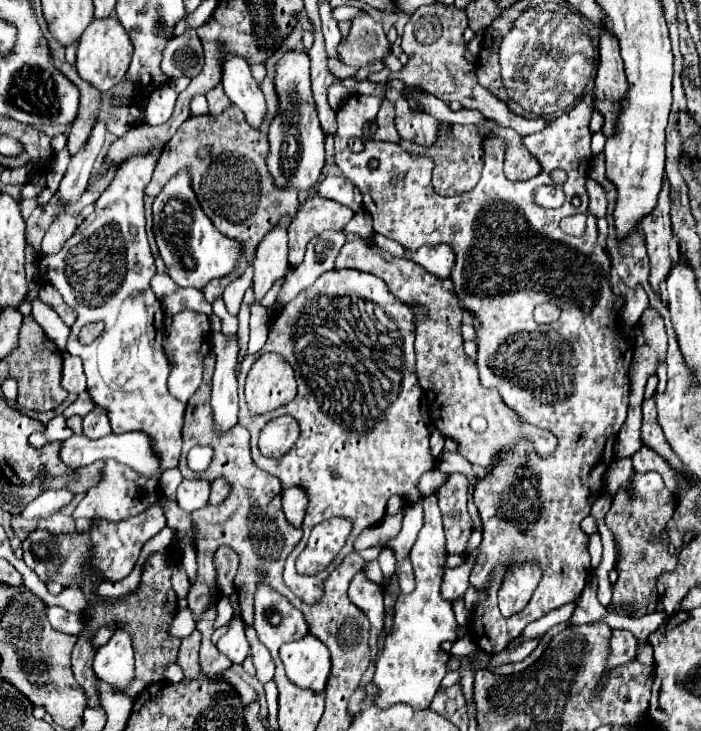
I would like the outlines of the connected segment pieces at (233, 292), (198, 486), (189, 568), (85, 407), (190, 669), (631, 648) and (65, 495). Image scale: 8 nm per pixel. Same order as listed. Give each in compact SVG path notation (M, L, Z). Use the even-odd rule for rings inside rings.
M248 265L248 267L244 269L244 273L242 273L238 279L234 279L234 281L224 289L222 299L224 299L224 303L226 303L226 307L228 307L228 311L230 311L232 315L238 313L240 303L242 303L242 297L244 297L244 291L246 291L250 285L252 285L252 267Z
M184 479L176 491L176 501L184 511L196 511L208 503L210 483L206 479Z
M188 545L188 547L186 547L186 551L184 551L182 567L186 569L188 579L194 583L194 579L196 579L196 551L192 551L192 547L190 547L190 545Z
M84 391L84 393L78 395L78 399L72 405L68 405L68 409L64 411L64 417L70 417L70 415L86 415L90 409L94 409L94 403L92 403L90 395Z
M194 631L190 637L182 639L180 643L176 663L182 667L186 679L206 679L206 675L200 671L200 665L198 665L198 639L202 639L202 635Z
M615 629L610 639L610 657L608 657L608 671L626 665L628 661L636 659L638 653L638 639L628 630Z
M46 491L40 495L36 501L32 501L26 511L22 513L26 519L38 519L38 517L48 517L56 511L62 511L70 501L72 501L70 491Z

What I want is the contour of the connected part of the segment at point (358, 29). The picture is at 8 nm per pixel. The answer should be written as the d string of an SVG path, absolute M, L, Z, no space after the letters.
M358 15L352 19L350 35L338 45L338 61L344 65L366 67L374 59L388 55L388 39L378 21L370 15Z

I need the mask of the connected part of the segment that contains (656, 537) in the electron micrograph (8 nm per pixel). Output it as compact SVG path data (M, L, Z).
M634 473L632 487L636 489L634 495L618 491L618 497L612 499L612 507L606 513L604 521L614 533L620 547L618 581L614 583L612 603L630 603L634 609L634 617L642 617L656 611L658 575L664 571L672 571L678 563L678 557L670 555L668 545L664 545L660 539L666 523L672 519L674 503L670 499L672 493L664 487L664 481L658 473Z

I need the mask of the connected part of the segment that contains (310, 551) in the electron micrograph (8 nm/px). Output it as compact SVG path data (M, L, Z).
M330 519L322 521L312 529L312 535L308 539L306 549L300 553L296 561L298 573L314 575L328 567L328 563L334 559L334 555L344 547L346 537L352 529L350 521L342 519Z

